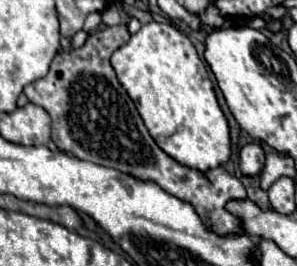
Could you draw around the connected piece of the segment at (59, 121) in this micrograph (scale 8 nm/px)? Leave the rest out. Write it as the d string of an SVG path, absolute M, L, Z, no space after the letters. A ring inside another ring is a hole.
M125 24L91 32L87 44L81 48L83 52L71 50L57 54L49 72L43 78L27 84L23 94L29 98L29 102L39 104L51 116L51 140L61 152L71 152L71 156L79 160L91 160L95 164L127 172L137 180L151 180L159 184L159 188L163 188L167 194L189 202L203 224L207 224L207 230L215 232L217 236L247 234L243 228L239 228L239 220L235 220L235 216L231 216L231 212L225 208L227 200L243 200L243 196L247 196L241 180L231 176L223 166L199 172L179 164L165 154L147 132L133 100L123 90L109 64L111 52L123 46L129 36L131 34L127 32ZM213 210L217 210L217 218L209 218Z

